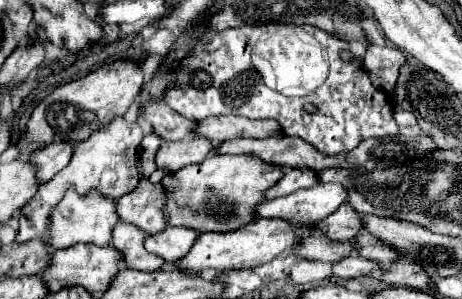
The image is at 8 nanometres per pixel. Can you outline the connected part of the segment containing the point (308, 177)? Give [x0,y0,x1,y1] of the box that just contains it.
[263,168,317,200]

